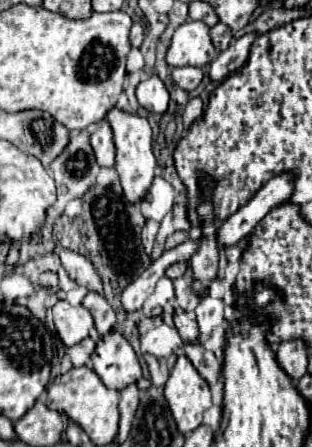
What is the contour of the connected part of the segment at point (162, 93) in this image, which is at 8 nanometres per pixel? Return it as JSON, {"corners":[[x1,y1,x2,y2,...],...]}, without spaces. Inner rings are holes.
{"corners":[[152,75,150,79,142,81,138,87,136,87,136,99,140,103,140,107,144,107,148,113,156,115,156,113,166,113,168,109,168,101,170,101,170,95,168,95,168,89,164,87,164,83]]}

